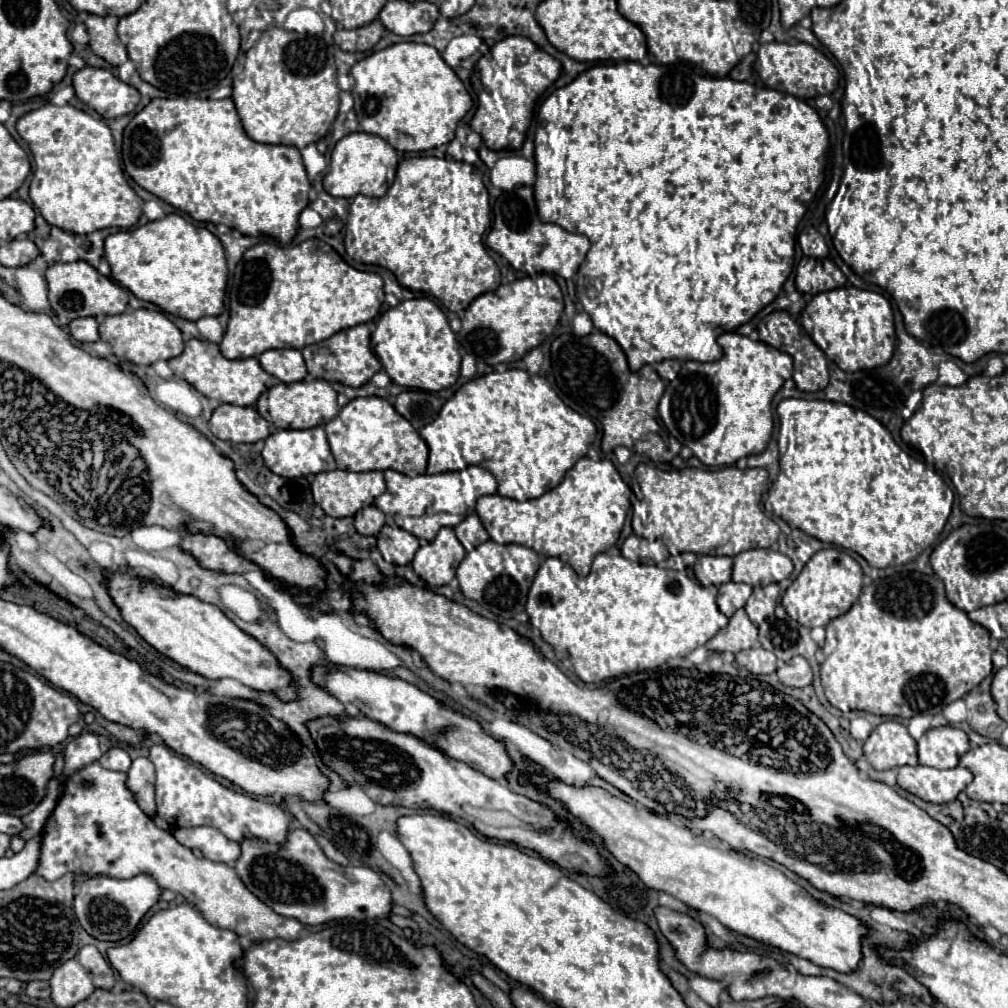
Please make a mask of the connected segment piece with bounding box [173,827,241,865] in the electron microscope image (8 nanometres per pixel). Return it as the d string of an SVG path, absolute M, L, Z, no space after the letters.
M179 827L179 829L173 829L173 835L181 845L189 849L199 849L211 861L221 861L229 865L241 853L239 843L227 839L215 827L189 827L189 829Z

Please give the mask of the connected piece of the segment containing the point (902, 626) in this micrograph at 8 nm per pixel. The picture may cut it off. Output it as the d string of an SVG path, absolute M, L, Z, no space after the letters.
M903 571L897 575L891 575L887 579L879 579L875 583L871 583L869 587L861 589L859 599L853 603L853 607L843 613L841 617L835 617L829 625L827 625L827 639L823 645L823 655L825 661L821 663L821 683L825 687L825 695L829 699L829 703L841 710L842 712L865 711L865 713L873 713L873 715L883 715L883 717L913 717L919 713L927 713L927 715L937 715L943 711L945 705L961 699L963 695L967 695L975 685L979 685L993 669L991 663L991 647L989 647L989 631L985 627L981 627L979 623L973 623L965 611L957 609L953 603L947 601L945 597L945 589L943 589L943 581L937 575L923 575L917 571Z

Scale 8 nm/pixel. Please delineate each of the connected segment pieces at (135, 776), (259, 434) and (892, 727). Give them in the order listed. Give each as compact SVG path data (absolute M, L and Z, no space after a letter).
M137 757L129 769L127 785L135 795L139 807L155 817L155 767L147 757Z
M219 405L213 411L209 429L215 437L235 443L255 443L271 435L270 424L251 407Z
M883 721L863 745L865 759L877 769L917 765L917 743L907 727L897 721Z

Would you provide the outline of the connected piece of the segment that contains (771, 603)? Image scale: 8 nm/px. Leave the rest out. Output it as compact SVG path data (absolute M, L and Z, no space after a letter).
M757 585L745 605L749 619L753 623L759 623L763 619L769 619L772 615L775 617L777 597L779 597L779 585L765 585L765 587Z

